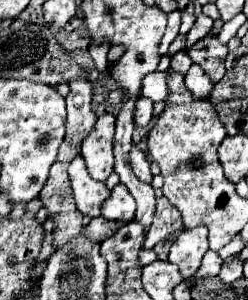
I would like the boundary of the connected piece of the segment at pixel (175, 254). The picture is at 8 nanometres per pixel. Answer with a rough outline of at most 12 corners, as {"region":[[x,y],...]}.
{"region":[[205,226],[183,230],[169,262],[189,278],[207,250]]}

